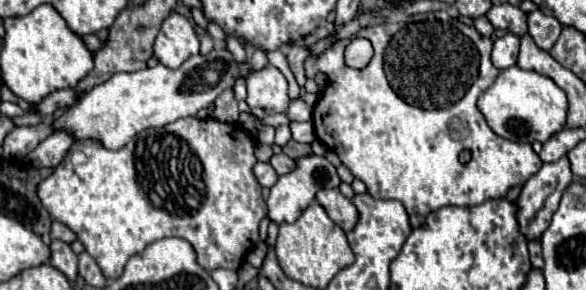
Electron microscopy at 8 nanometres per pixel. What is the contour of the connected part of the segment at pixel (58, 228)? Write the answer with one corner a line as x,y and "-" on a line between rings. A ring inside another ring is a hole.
54,222
52,224
52,230
50,230
50,238
56,238
56,240
62,240
62,242
68,242
72,244
76,240
76,234
62,222

